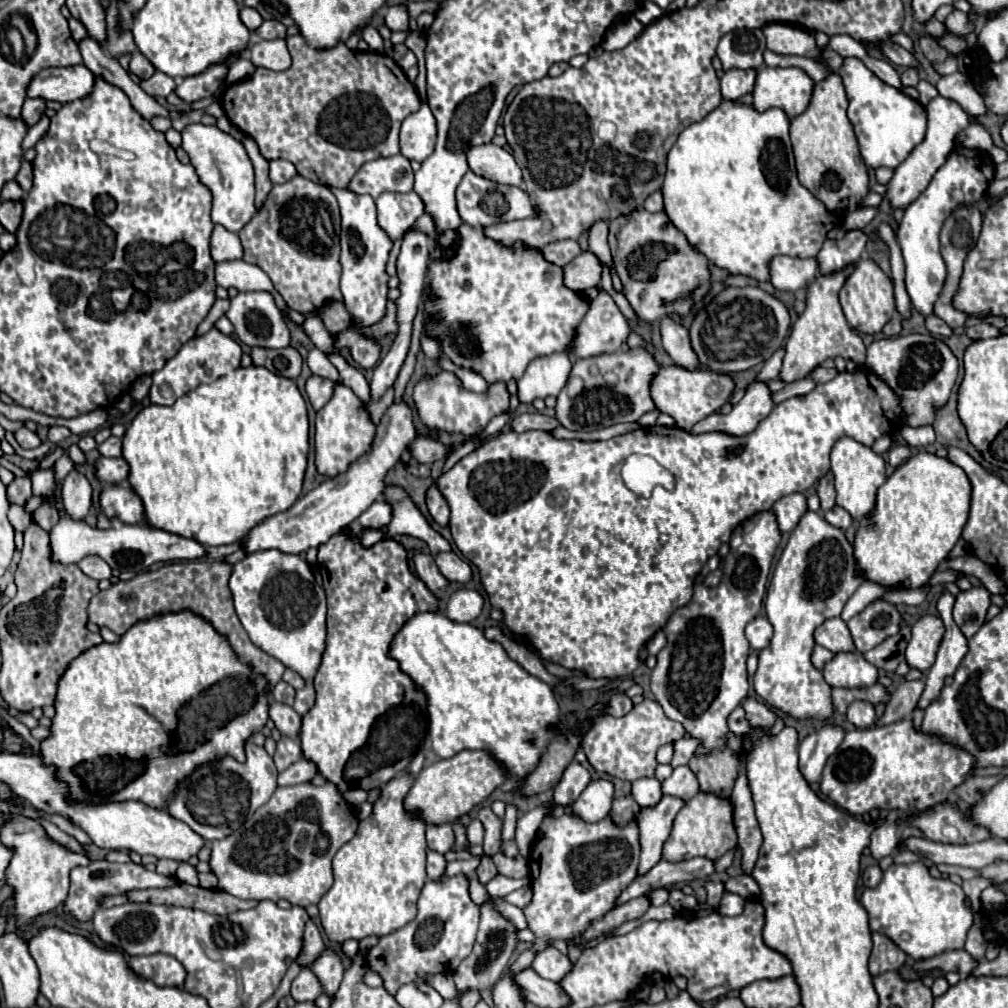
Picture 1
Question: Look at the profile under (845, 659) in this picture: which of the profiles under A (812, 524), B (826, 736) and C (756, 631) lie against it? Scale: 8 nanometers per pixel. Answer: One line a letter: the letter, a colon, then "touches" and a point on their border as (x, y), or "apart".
A: touches (825, 679)
B: apart
C: apart

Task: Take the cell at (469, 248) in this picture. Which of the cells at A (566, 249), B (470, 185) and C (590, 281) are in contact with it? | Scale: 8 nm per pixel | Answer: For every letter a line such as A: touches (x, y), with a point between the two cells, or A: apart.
A: touches (549, 261)
B: touches (472, 225)
C: touches (568, 287)

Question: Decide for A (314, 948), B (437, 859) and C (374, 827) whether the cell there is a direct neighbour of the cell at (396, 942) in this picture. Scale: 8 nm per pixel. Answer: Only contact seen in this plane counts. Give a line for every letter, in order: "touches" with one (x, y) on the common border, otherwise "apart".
A: apart
B: touches (434, 880)
C: touches (415, 914)

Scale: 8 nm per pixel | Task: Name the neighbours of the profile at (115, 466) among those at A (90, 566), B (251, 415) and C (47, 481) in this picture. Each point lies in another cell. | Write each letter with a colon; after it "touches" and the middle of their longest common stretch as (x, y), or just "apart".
A: apart
B: touches (129, 466)
C: apart

